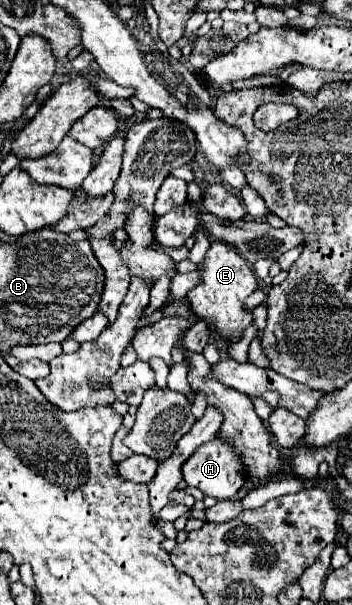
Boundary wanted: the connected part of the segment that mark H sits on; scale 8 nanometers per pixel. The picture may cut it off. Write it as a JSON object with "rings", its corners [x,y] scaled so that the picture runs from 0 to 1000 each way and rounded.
{"rings":[[[625,724],[568,737],[523,764],[517,783],[534,803],[557,803],[580,820],[614,826],[659,826],[693,800],[682,764]]]}

